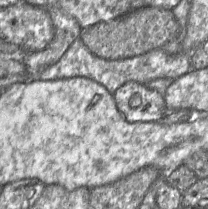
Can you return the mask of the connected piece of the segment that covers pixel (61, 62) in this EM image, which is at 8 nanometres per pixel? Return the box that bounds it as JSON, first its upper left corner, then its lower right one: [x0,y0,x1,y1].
[37,38,191,94]

